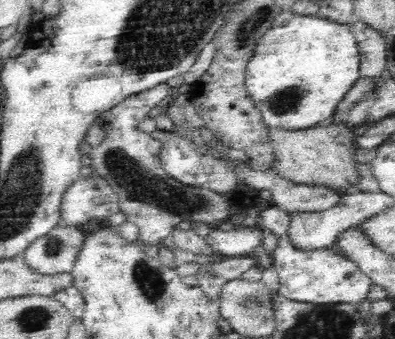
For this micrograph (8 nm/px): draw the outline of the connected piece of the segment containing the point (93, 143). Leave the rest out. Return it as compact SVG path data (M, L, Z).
M167 84L134 94L123 99L117 106L101 113L89 124L84 141L90 144L88 156L92 158L94 174L103 177L118 194L120 211L129 222L138 226L138 240L144 245L160 247L161 241L181 220L190 220L214 226L229 220L238 211L241 199L231 199L228 194L219 194L202 186L191 186L171 178L159 161L161 141L137 126L147 113L157 105L168 102L173 90Z

